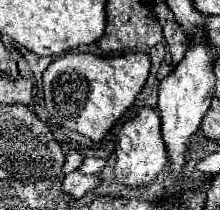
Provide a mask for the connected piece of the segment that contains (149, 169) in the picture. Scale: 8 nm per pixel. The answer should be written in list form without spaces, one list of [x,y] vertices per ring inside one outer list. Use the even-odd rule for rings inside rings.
[[[144,108],[134,120],[126,122],[116,134],[116,180],[124,186],[144,188],[156,180],[168,162],[164,140],[160,136],[160,116],[154,108]]]

